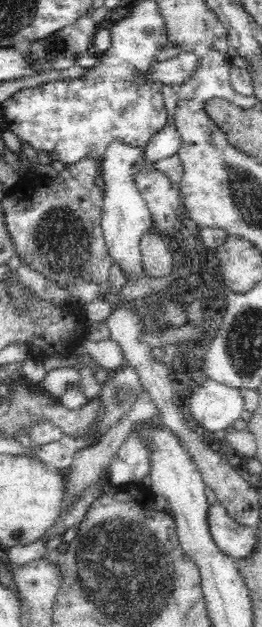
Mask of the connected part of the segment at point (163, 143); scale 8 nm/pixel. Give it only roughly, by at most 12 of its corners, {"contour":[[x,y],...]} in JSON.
{"contour":[[166,123],[147,142],[143,160],[178,153],[182,137]]}

